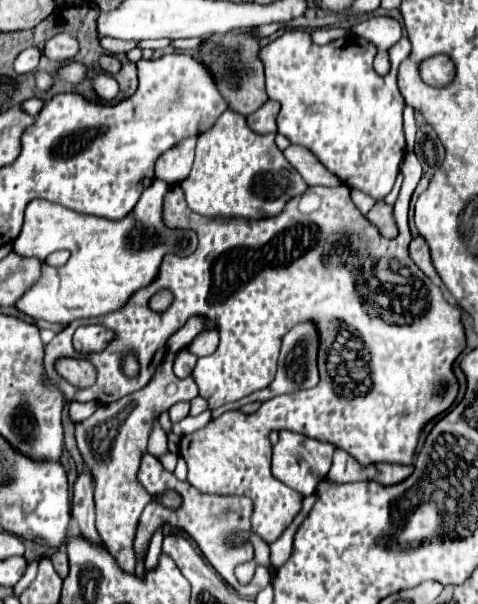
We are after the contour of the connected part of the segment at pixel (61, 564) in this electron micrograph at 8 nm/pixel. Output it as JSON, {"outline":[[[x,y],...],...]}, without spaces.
{"outline":[[[58,549],[50,559],[52,559],[52,563],[54,563],[56,573],[64,579],[64,577],[68,575],[68,555],[66,555],[66,551],[64,551],[64,549]]]}

